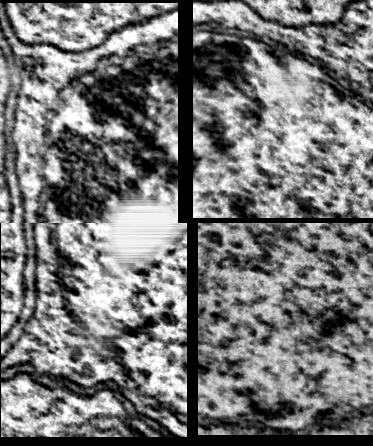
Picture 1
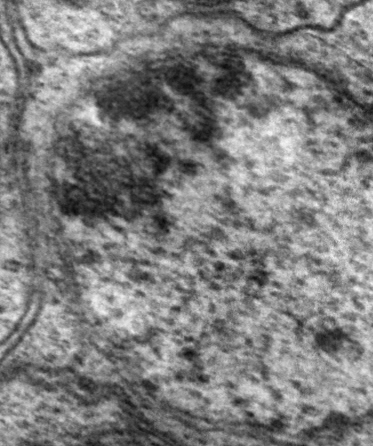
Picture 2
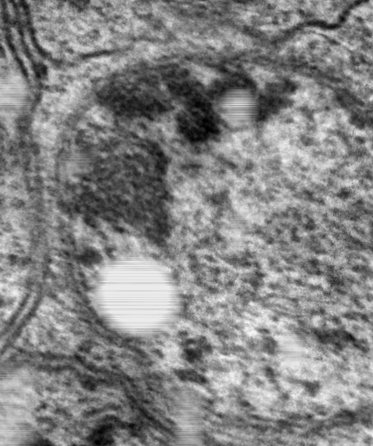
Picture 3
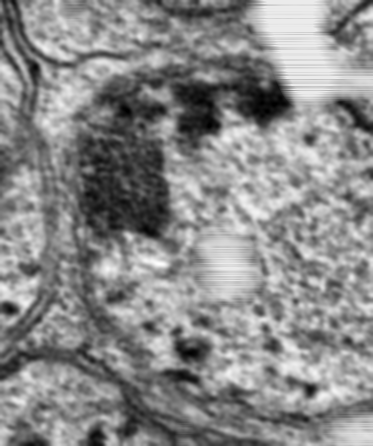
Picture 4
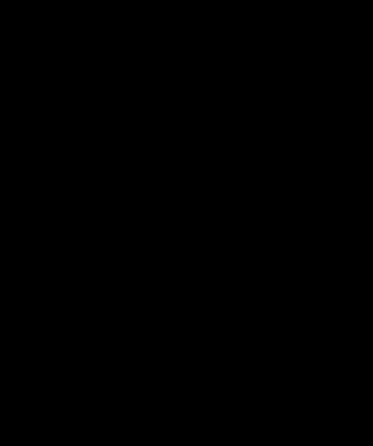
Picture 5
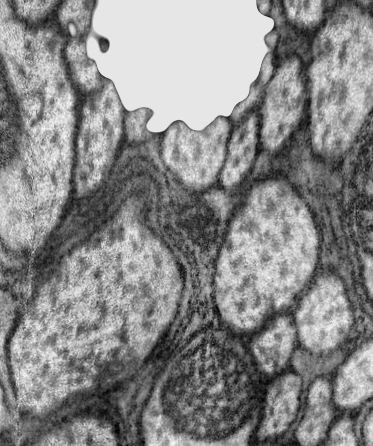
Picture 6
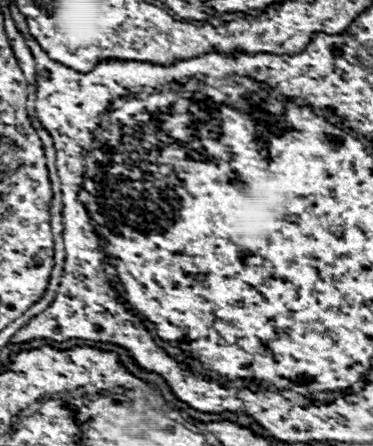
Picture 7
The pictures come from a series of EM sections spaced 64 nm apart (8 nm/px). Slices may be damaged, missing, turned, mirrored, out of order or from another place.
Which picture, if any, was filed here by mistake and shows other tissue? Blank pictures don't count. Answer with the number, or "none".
6

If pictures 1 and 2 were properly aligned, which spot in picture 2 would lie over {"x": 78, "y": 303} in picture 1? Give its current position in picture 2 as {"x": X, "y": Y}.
{"x": 80, "y": 311}

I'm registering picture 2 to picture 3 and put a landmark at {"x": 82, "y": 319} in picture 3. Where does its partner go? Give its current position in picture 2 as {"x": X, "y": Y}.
{"x": 83, "y": 321}

